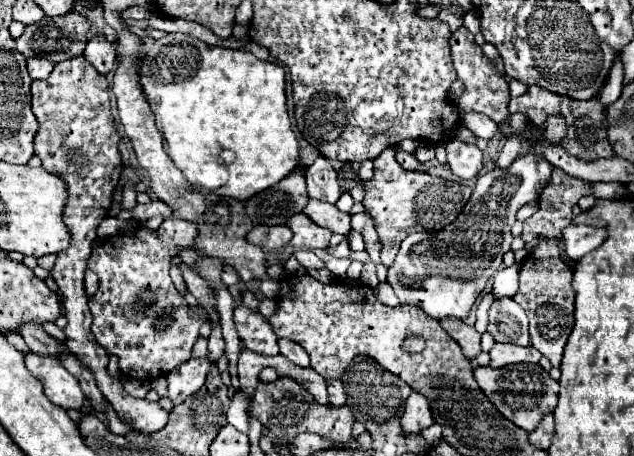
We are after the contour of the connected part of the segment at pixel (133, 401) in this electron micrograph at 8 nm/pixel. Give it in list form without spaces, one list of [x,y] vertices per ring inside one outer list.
[[[81,55],[55,65],[53,73],[45,81],[35,81],[31,85],[33,95],[33,113],[39,121],[39,131],[35,135],[35,155],[41,159],[43,167],[65,181],[69,199],[65,203],[63,219],[73,235],[73,243],[69,249],[57,255],[55,267],[51,269],[53,281],[59,285],[67,327],[63,329],[67,335],[69,351],[95,375],[97,387],[113,405],[115,413],[121,421],[135,427],[137,431],[151,435],[165,427],[169,413],[149,399],[137,399],[123,391],[117,377],[107,373],[109,357],[103,347],[99,347],[89,331],[91,313],[87,305],[87,295],[83,287],[83,277],[87,271],[87,259],[91,255],[91,245],[95,241],[97,225],[107,217],[107,211],[113,203],[115,187],[119,185],[119,177],[123,171],[121,153],[117,149],[119,135],[113,125],[111,109],[109,109],[109,83],[101,73]]]

